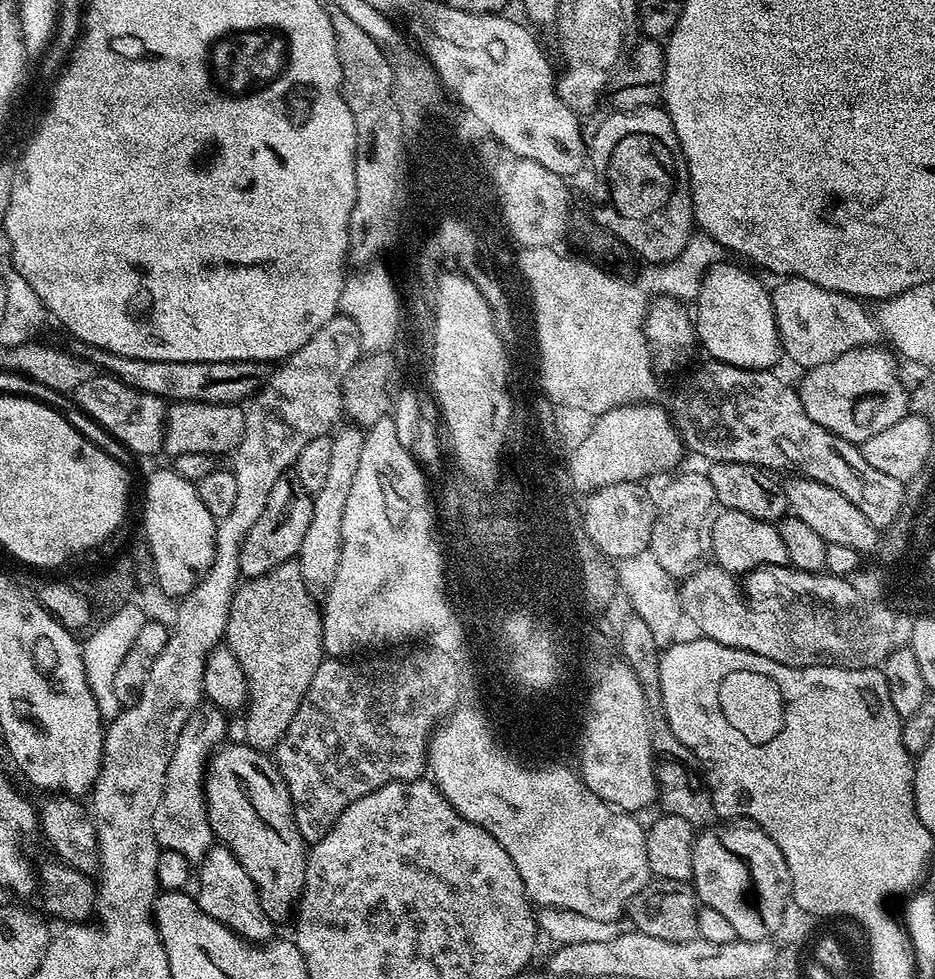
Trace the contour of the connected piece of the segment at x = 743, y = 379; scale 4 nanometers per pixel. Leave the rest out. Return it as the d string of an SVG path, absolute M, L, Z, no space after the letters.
M709 359L701 368L693 367L688 377L676 388L670 403L670 415L680 432L685 449L689 453L697 452L704 462L742 462L756 464L765 470L789 468L792 474L805 476L808 480L822 482L838 494L846 494L866 518L870 518L873 526L879 528L885 521L892 519L893 513L902 506L906 495L905 485L898 478L890 478L890 474L882 474L882 470L874 470L870 462L860 452L859 444L851 444L846 438L838 438L830 430L818 426L800 401L799 391L792 388L772 370L758 368L739 368L724 364L721 360Z

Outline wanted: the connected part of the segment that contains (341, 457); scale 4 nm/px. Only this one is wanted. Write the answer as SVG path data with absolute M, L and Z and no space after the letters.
M344 426L332 436L334 450L330 454L330 471L326 473L326 486L322 486L322 490L312 496L310 530L306 530L306 538L302 538L298 563L304 581L316 590L326 590L338 574L342 554L342 514L346 514L350 486L354 486L354 474L358 474L364 434L365 429L359 426Z

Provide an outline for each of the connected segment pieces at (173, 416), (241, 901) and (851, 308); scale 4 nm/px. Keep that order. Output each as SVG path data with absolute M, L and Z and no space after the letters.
M177 400L167 405L168 416L164 419L164 446L163 451L169 452L169 457L178 454L206 454L213 458L227 457L236 451L242 442L244 433L245 409L240 404L211 404L210 402L186 402Z
M213 843L208 855L199 861L198 884L199 880L200 909L206 914L210 914L210 918L222 922L222 926L226 926L243 940L267 942L273 939L274 921L266 918L260 905L260 895L250 874L246 874L246 870L242 870L242 862L238 862L238 858L234 858L234 854L225 844Z
M789 276L781 281L777 288L771 289L780 346L783 355L787 359L789 356L800 370L822 366L822 362L830 362L838 354L846 354L846 350L867 348L881 339L873 313L867 312L857 297L831 292L801 276Z

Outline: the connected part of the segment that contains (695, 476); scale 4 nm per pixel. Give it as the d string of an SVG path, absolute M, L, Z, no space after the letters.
M703 471L684 472L681 476L673 475L668 485L661 490L656 500L656 517L652 527L652 542L650 549L658 560L658 565L675 578L689 576L697 572L699 568L712 556L712 535L714 534L714 522L722 511L718 502L718 494L714 494L714 486L710 486L710 478Z

